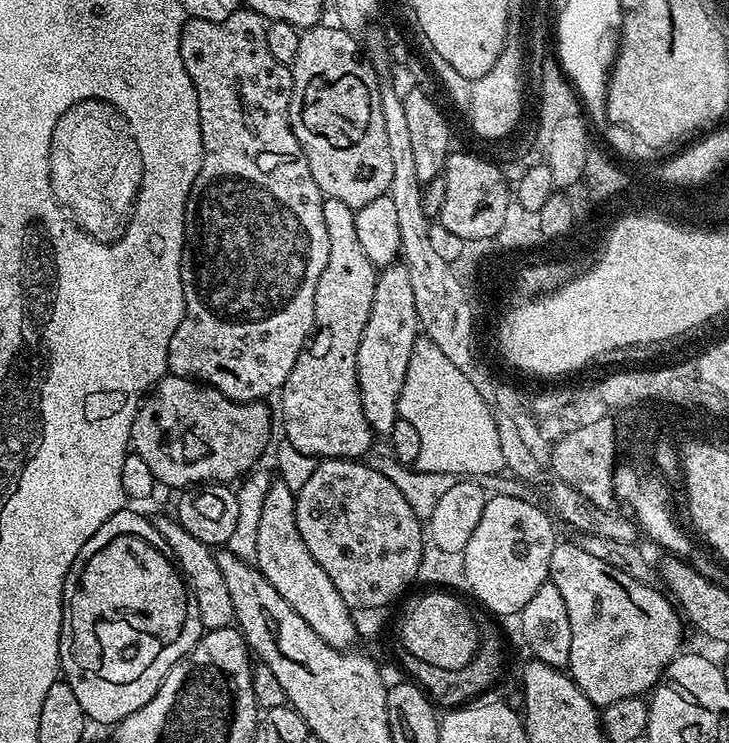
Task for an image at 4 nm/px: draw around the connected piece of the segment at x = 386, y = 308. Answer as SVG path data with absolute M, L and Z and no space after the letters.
M403 262L390 264L376 277L370 318L366 322L366 330L362 330L356 351L356 377L360 382L360 397L364 402L366 418L377 437L391 437L394 430L400 414L398 398L406 382L406 366L410 366L410 354L421 332L408 268Z

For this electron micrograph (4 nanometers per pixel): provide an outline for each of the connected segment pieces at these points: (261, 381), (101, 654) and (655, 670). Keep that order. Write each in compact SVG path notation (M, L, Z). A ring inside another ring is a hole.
M240 6L234 14L230 14L230 18L226 18L226 22L185 19L184 29L180 35L182 66L186 66L186 74L190 74L198 94L198 118L204 150L194 172L192 192L188 196L188 208L184 211L184 238L187 251L184 253L184 263L180 266L184 291L184 317L182 322L178 322L178 330L174 330L174 338L170 338L168 372L173 376L187 376L210 384L226 398L241 402L268 398L264 396L270 395L271 392L279 393L290 378L290 370L294 370L294 362L304 349L304 345L308 343L316 326L314 290L318 290L318 278L322 278L322 270L326 270L326 258L330 254L326 218L322 218L325 197L314 182L314 174L310 174L306 154L298 138L294 138L294 130L288 117L292 97L292 70L289 65L278 62L274 54L270 54L270 46L266 46L267 29L265 17L259 12L253 12L247 6Z
M131 510L114 514L106 522L102 522L102 526L98 526L94 538L90 538L90 542L86 542L86 546L82 546L82 550L78 550L78 558L74 558L64 583L64 617L60 631L60 670L63 679L70 686L70 690L74 690L78 703L82 705L85 717L91 723L93 720L96 724L115 726L120 723L122 718L134 714L134 710L142 710L142 706L146 706L146 702L150 702L150 698L154 698L154 694L158 694L158 686L162 686L166 674L170 674L170 670L176 663L192 651L193 646L198 643L205 631L198 614L198 602L192 597L188 581L185 580L184 574L170 550L167 535L160 532L151 519L147 520L146 517L139 516L138 513L131 512Z
M574 542L556 543L548 578L566 601L570 618L567 671L582 694L592 704L607 706L622 698L643 697L655 688L664 669L681 651L682 616L677 605L659 587L635 580L621 568L586 554Z

